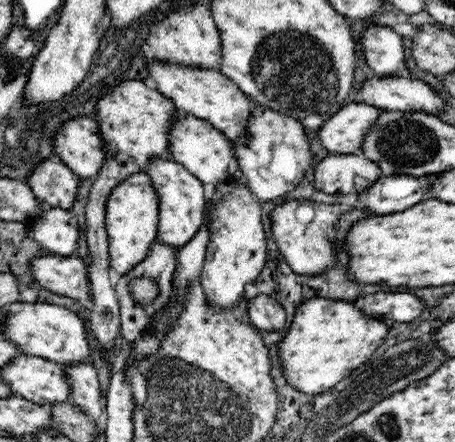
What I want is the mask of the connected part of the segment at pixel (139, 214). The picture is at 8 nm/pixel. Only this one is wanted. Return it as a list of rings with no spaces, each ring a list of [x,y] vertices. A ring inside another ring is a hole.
[[[147,172],[130,175],[112,189],[106,205],[105,225],[109,259],[115,277],[125,275],[147,258],[153,242],[158,240],[158,221],[159,198]]]

